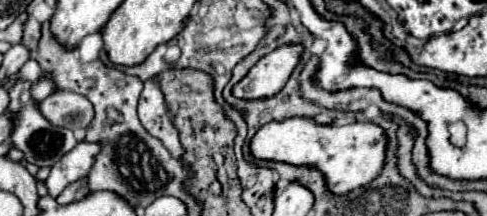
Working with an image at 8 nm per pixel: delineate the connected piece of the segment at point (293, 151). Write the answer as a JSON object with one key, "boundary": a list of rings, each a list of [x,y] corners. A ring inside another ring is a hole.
{"boundary":[[[307,116],[273,120],[259,128],[251,140],[251,152],[261,160],[279,160],[289,164],[309,164],[325,174],[327,188],[333,194],[347,194],[373,182],[385,166],[387,134],[373,122],[355,122],[345,126],[317,124]]]}

